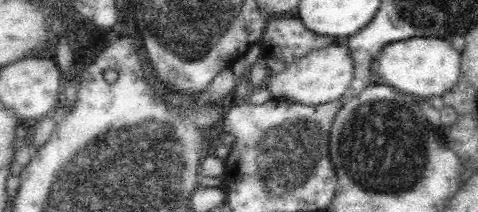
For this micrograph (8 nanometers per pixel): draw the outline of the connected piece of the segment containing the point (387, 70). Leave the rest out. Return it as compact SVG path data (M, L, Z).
M416 36L402 41L391 42L391 44L385 45L381 49L379 56L376 58L376 77L381 83L392 86L394 89L413 97L425 100L433 95L442 96L442 94L451 90L451 87L459 82L459 76L461 74L460 58L460 52L453 50L453 46L450 45L449 40Z

